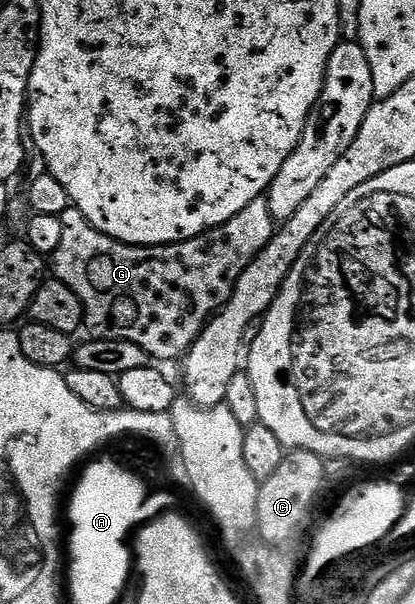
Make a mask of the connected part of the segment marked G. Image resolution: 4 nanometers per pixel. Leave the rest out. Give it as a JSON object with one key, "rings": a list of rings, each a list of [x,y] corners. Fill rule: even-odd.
{"rings":[[[265,197],[252,200],[248,208],[232,216],[232,220],[223,226],[168,246],[130,246],[127,242],[117,242],[91,226],[90,221],[73,208],[65,210],[60,217],[64,236],[60,248],[56,248],[52,256],[52,274],[57,281],[76,292],[86,313],[84,326],[87,331],[90,329],[89,337],[131,342],[159,363],[181,359],[189,351],[191,344],[201,336],[208,319],[217,314],[232,296],[236,280],[240,280],[244,268],[256,260],[258,253],[272,240],[276,229]]]}

